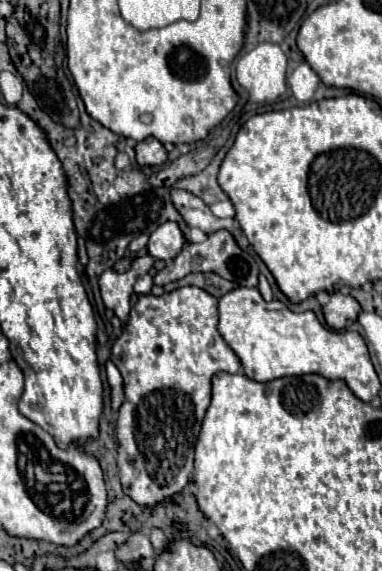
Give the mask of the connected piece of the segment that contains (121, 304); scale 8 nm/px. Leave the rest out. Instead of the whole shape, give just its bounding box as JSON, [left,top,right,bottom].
[99,255,153,323]

